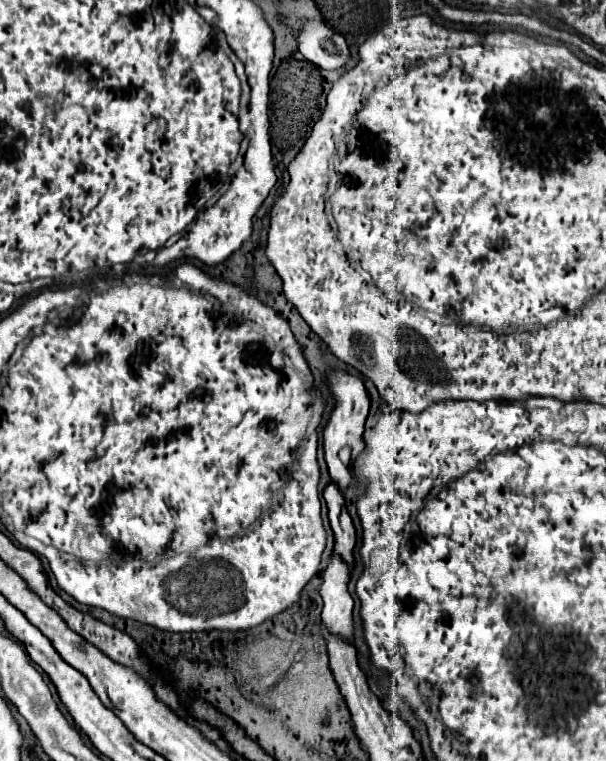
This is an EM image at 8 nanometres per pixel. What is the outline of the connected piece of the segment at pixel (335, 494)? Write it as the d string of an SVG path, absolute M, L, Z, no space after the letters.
M330 482L324 490L324 498L328 504L328 518L330 518L330 526L334 530L334 552L340 554L340 558L344 558L344 562L348 562L348 568L354 566L354 556L352 550L356 546L356 530L354 524L346 512L344 506L344 498L340 494L340 490L336 488L334 482Z

